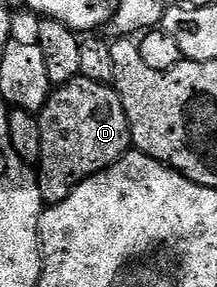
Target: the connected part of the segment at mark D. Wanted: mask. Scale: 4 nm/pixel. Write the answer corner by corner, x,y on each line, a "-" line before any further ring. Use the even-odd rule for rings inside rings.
79,77
55,86
37,116
42,155
36,174
43,204
64,201
80,181
108,169
131,150
128,117
109,83

